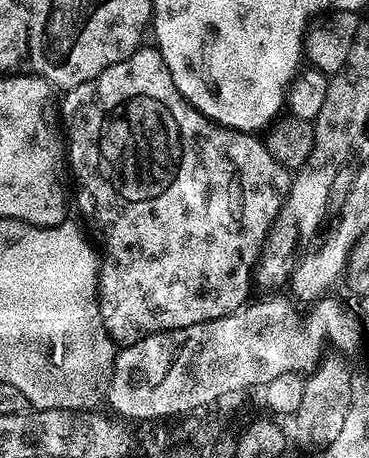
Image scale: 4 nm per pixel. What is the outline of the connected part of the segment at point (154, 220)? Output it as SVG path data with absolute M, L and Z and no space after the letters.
M155 48L134 51L130 56L126 56L126 60L110 64L106 72L94 76L94 80L86 80L86 84L78 84L63 97L64 99L61 102L59 99L58 102L58 118L66 135L66 162L70 167L71 177L72 174L76 177L74 206L75 209L76 206L80 209L81 216L100 233L101 240L108 245L108 255L103 255L100 267L98 297L106 329L113 339L120 344L136 342L148 334L218 320L241 309L249 301L248 293L252 290L252 282L254 286L254 271L256 263L260 261L264 241L268 238L268 229L278 216L280 204L288 192L289 171L271 155L259 137L248 132L229 130L227 126L219 126L192 107L178 92L170 76L170 68L166 68L166 60L162 60L159 50Z

